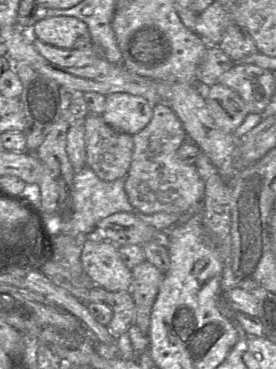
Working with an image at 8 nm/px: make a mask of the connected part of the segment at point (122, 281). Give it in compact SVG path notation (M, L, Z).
M85 240L82 246L80 259L85 273L94 283L109 292L129 292L132 281L132 270L121 260L117 246L109 241L95 243L90 240Z

